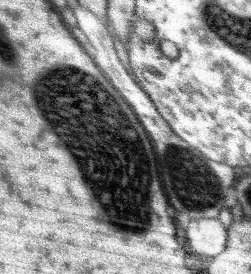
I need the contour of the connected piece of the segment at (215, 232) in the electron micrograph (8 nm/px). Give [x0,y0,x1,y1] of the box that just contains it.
[188,216,228,256]

